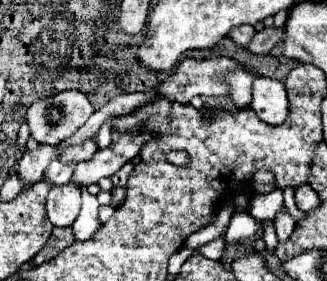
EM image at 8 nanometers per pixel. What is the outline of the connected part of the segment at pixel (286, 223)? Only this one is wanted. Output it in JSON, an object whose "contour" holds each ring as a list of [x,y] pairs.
{"contour":[[[283,209],[275,217],[275,229],[277,229],[277,239],[287,241],[295,229],[295,221],[289,217],[289,213]]]}

